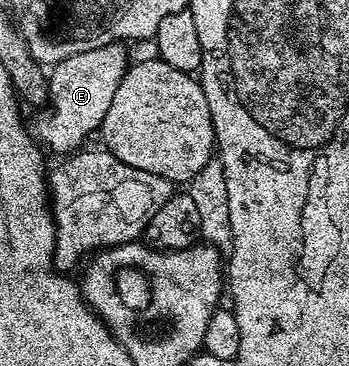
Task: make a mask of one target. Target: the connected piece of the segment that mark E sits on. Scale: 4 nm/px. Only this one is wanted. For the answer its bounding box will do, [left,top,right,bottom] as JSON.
[34,43,130,155]

